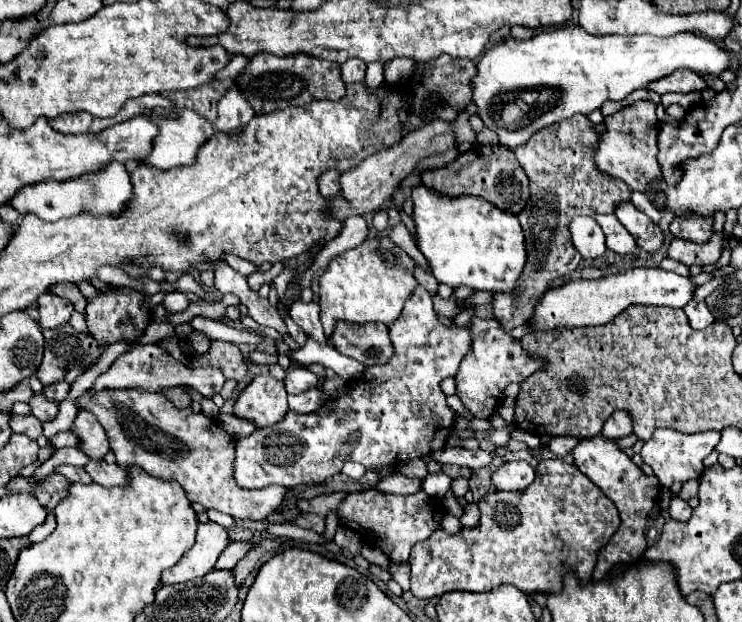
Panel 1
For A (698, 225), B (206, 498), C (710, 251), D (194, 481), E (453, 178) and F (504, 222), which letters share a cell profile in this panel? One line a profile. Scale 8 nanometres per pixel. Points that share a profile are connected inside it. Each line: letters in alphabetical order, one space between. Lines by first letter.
A
B D
C
E
F

